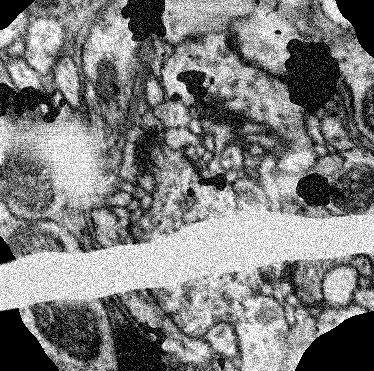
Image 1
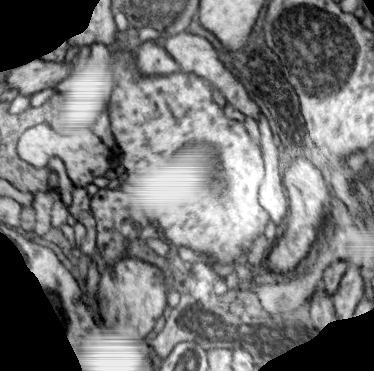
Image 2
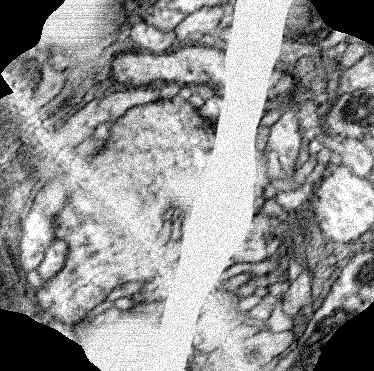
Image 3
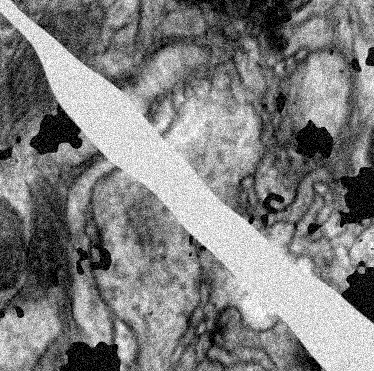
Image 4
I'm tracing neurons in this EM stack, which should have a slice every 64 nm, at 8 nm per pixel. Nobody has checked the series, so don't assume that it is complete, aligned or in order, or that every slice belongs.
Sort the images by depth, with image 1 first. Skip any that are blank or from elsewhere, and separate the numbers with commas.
1, 3, 4, 2

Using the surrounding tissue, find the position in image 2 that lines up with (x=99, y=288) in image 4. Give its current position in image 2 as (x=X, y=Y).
(x=201, y=79)

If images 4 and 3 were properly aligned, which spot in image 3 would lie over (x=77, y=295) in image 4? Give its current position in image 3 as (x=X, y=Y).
(x=42, y=202)

